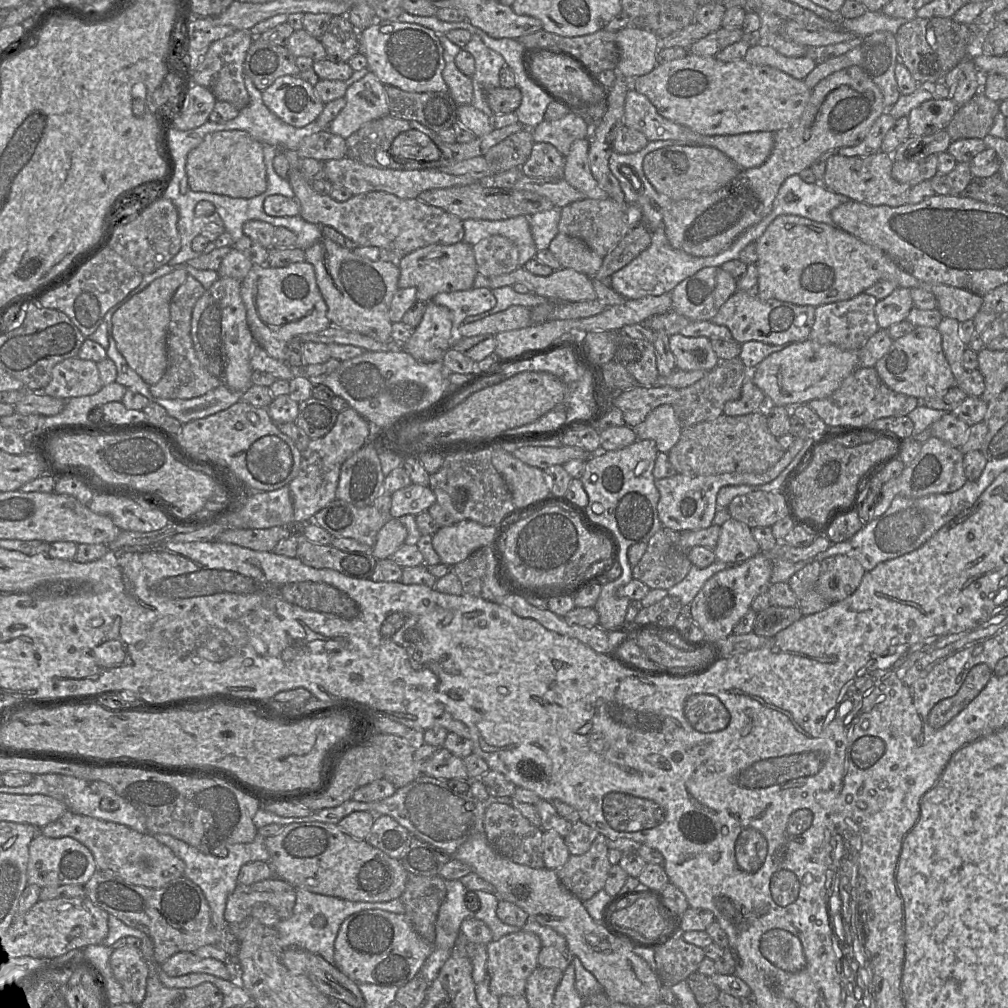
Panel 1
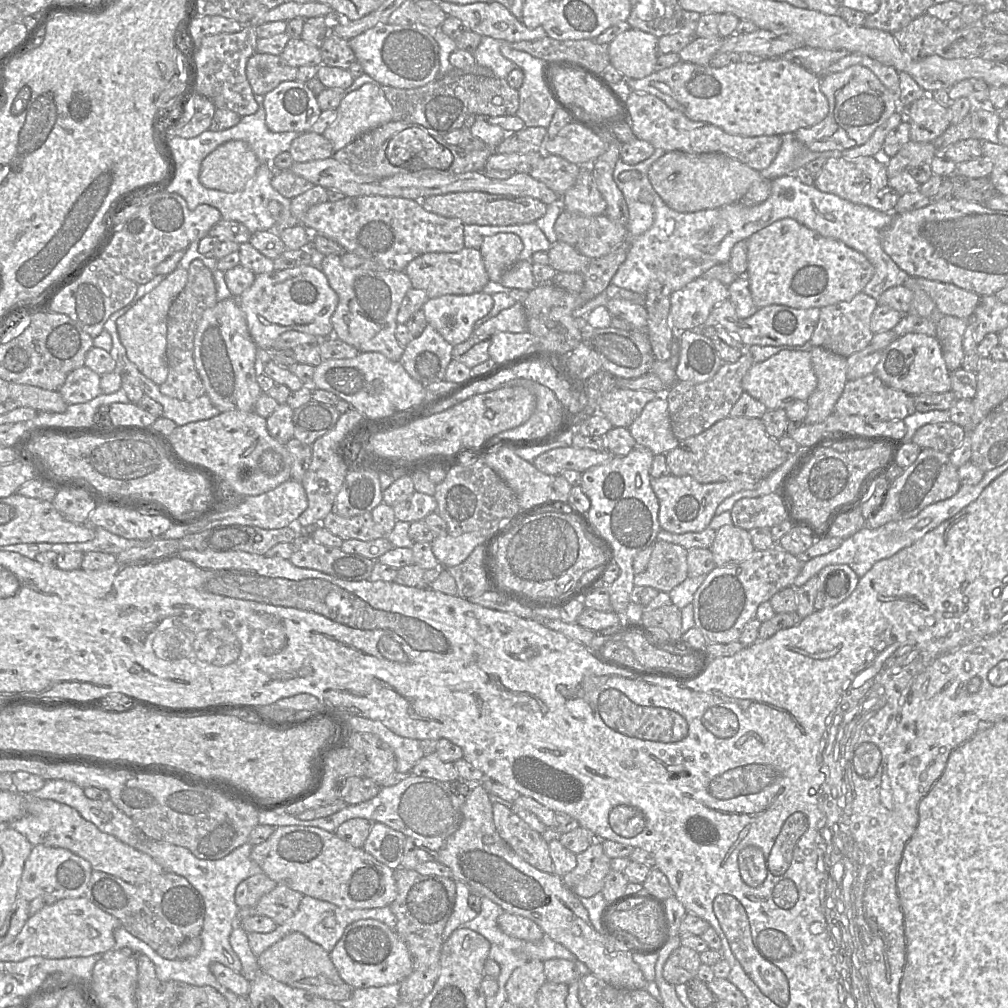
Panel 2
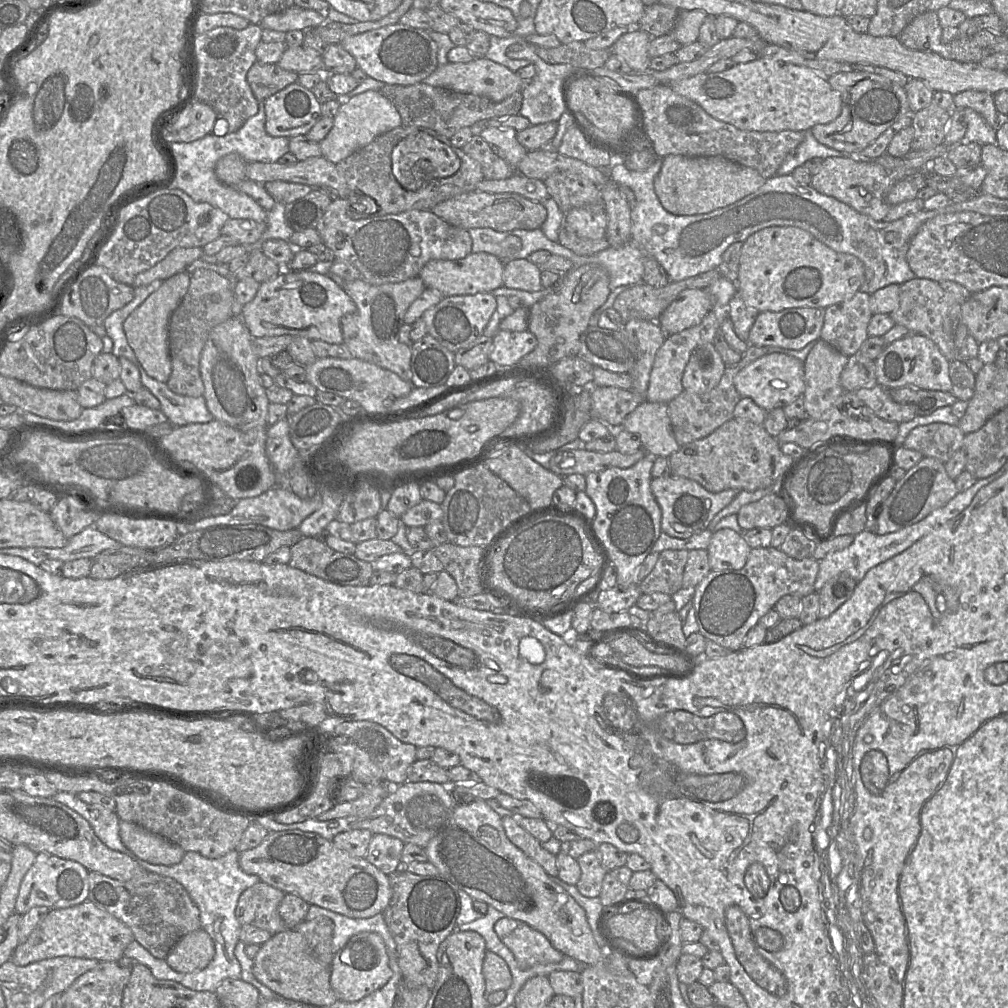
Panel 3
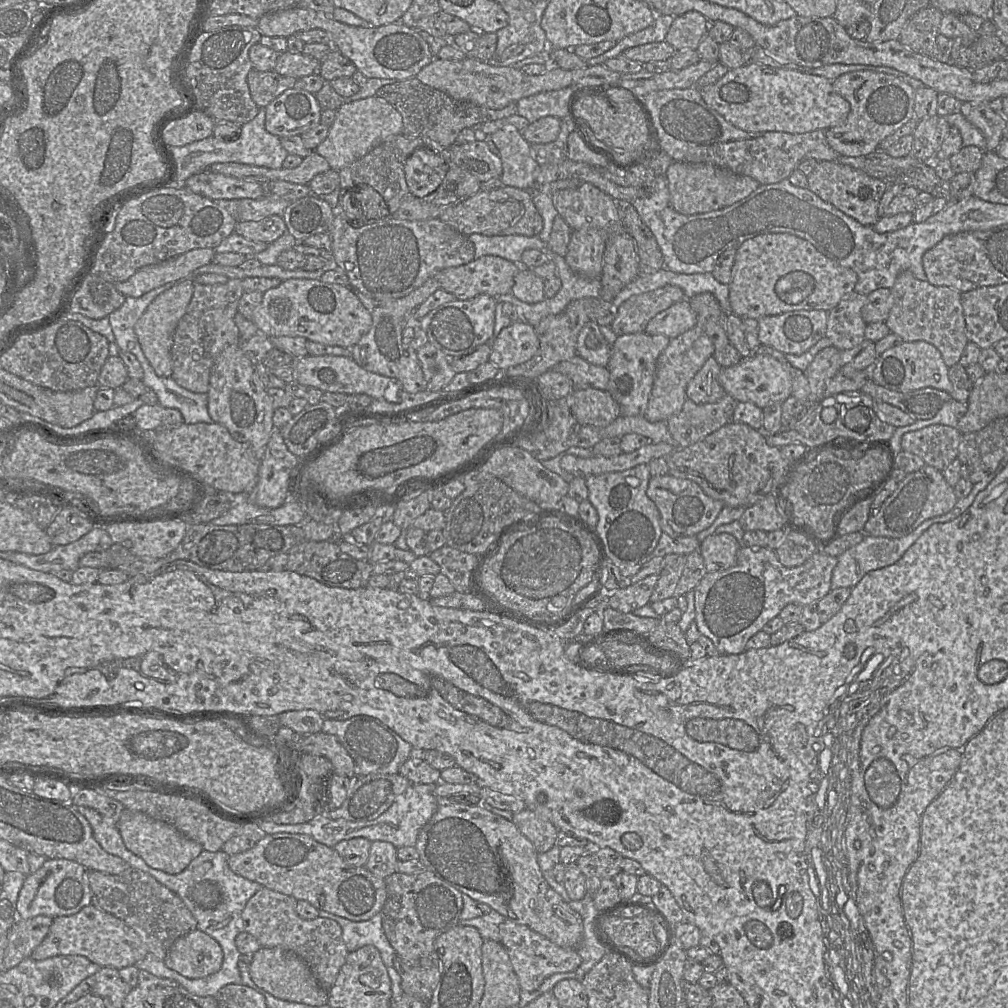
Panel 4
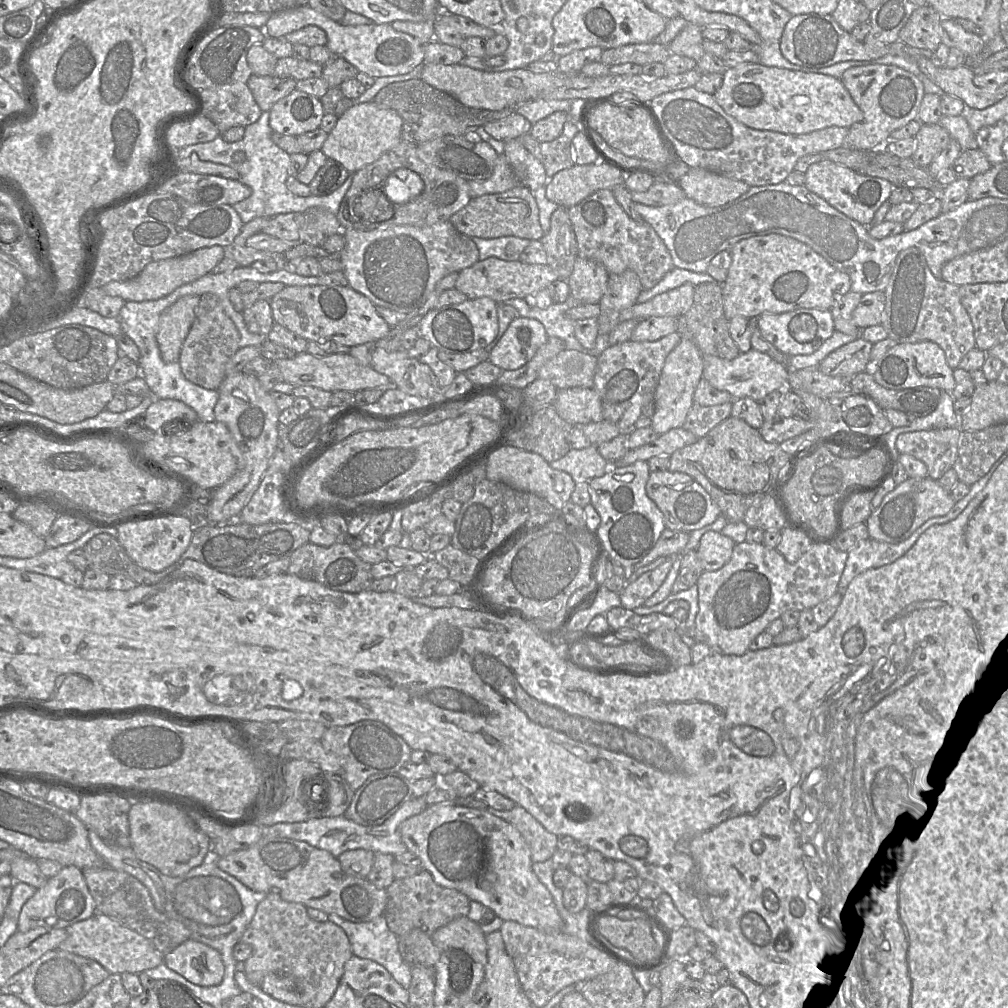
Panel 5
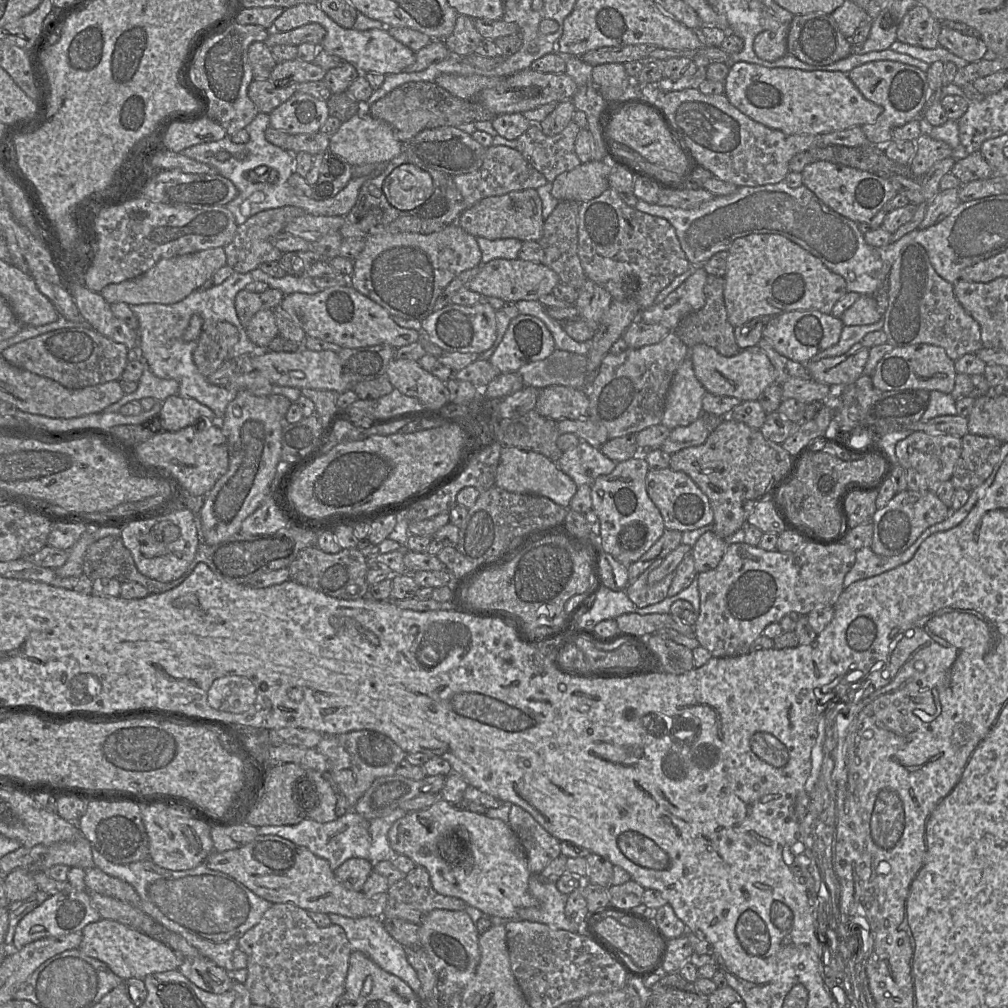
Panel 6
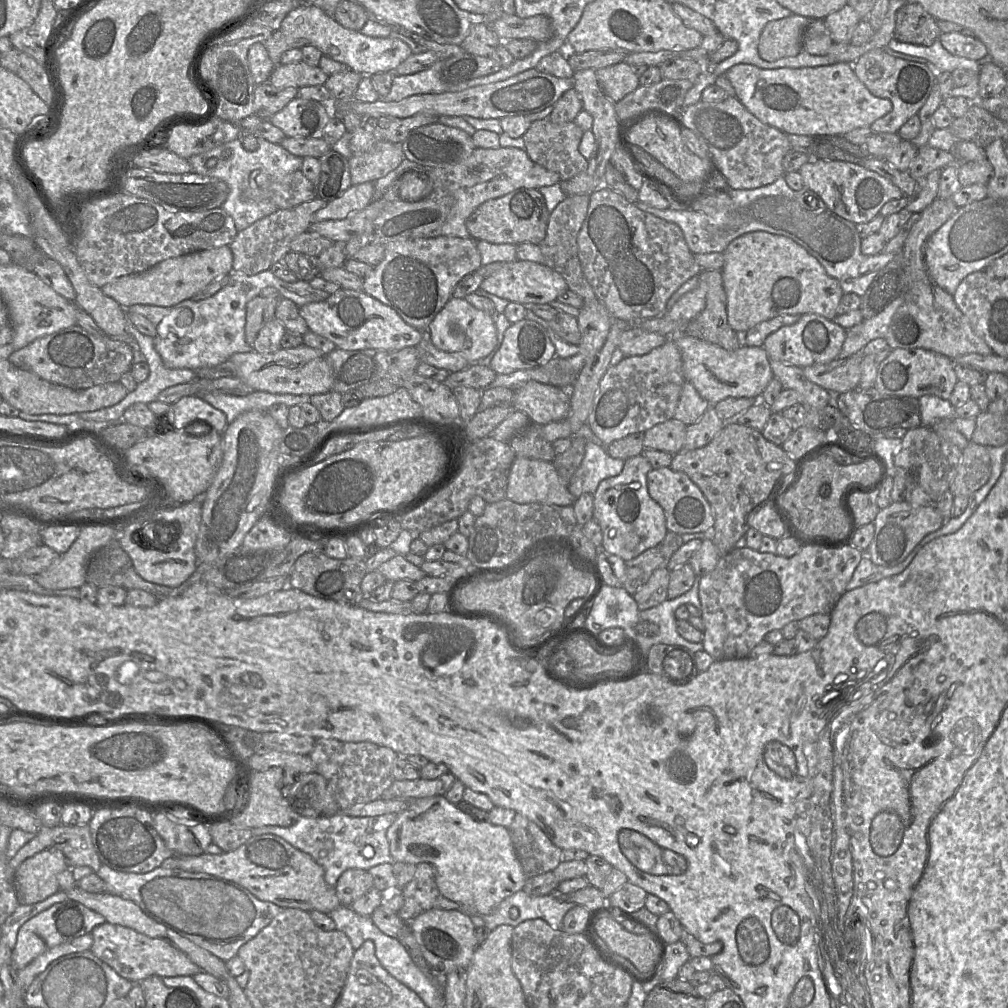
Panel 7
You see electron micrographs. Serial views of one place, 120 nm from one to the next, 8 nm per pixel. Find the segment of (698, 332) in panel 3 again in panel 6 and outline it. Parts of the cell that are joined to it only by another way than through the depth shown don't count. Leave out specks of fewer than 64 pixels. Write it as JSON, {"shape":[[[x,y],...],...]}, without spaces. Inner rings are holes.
{"shape":[[[686,358],[678,367],[669,387],[661,424],[670,430],[688,426],[703,414],[702,399],[706,390],[696,378],[690,358]]]}

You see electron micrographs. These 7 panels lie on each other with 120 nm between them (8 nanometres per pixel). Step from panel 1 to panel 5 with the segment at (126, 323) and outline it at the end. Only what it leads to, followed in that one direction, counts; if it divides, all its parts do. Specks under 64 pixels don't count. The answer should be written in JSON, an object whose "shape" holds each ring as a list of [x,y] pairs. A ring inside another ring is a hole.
{"shape":[[[183,296],[162,312],[156,339],[164,362],[179,360],[183,342],[195,319],[199,297]]]}

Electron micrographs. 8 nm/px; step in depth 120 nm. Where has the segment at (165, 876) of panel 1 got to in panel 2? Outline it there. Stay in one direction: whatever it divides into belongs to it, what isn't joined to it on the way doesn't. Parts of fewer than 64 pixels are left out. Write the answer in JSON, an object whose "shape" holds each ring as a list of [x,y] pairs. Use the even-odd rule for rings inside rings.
{"shape":[[[24,796],[25,813],[8,825],[23,834],[33,846],[65,848],[87,860],[93,870],[114,875],[130,884],[142,884],[164,873],[163,867],[151,856],[100,831],[76,809],[54,800]]]}

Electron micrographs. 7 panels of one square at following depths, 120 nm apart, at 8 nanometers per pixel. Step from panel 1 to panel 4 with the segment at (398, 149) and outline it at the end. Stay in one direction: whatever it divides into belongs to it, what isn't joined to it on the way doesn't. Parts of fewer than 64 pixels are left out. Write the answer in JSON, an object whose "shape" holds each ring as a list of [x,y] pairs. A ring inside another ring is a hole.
{"shape":[[[420,147],[417,148],[405,161],[405,178],[412,195],[420,198],[433,192],[445,178],[450,167],[450,162],[455,164],[450,159],[449,149],[438,151],[440,151],[440,153],[427,147]]]}

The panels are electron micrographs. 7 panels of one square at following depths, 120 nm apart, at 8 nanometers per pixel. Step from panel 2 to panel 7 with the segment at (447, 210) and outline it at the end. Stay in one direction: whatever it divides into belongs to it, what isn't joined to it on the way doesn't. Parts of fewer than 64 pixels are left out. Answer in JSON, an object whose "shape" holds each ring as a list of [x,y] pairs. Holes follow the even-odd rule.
{"shape":[[[519,188],[504,196],[490,199],[479,205],[466,219],[465,225],[475,240],[494,244],[540,244],[545,238],[550,213],[538,189]]]}

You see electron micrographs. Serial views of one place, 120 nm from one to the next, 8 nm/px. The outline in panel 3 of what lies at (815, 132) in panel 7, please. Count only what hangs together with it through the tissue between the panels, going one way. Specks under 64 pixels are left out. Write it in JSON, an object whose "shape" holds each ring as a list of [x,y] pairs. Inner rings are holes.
{"shape":[[[759,57],[748,63],[735,64],[722,72],[703,72],[669,85],[677,94],[700,105],[713,118],[745,131],[807,131],[815,125],[834,121],[842,111],[840,93],[831,88],[828,77],[807,67],[765,57]]]}

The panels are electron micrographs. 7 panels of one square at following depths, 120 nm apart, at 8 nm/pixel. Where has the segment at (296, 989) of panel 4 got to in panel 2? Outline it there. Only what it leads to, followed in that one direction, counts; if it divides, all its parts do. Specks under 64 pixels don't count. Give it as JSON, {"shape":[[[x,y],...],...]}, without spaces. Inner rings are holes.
{"shape":[[[300,932],[284,936],[257,956],[257,963],[261,971],[275,980],[327,1000],[347,1000],[354,990],[342,980],[330,959],[330,954]]]}

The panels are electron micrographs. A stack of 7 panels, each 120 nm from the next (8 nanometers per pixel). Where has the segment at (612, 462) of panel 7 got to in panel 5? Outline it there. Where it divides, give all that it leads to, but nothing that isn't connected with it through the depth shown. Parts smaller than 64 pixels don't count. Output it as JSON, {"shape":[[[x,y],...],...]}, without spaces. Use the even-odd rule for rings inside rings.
{"shape":[[[593,445],[583,449],[571,448],[562,458],[549,463],[553,469],[568,473],[576,484],[602,477],[609,471],[610,464]]]}

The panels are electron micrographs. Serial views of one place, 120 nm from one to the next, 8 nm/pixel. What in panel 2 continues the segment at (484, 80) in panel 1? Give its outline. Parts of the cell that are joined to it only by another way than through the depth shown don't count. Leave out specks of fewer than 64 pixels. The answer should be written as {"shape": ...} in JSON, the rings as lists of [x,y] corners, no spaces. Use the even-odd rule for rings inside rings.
{"shape":[[[482,36],[479,46],[473,52],[476,64],[489,68],[495,77],[505,79],[517,67],[500,52],[500,46],[508,44],[505,40]]]}

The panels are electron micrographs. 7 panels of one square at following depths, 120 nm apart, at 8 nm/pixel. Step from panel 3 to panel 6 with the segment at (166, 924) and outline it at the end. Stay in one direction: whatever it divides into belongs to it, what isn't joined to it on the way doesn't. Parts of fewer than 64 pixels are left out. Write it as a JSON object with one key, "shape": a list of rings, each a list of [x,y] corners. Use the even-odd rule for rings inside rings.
{"shape":[[[95,866],[85,869],[84,882],[89,891],[94,891],[129,903],[136,908],[141,908],[141,899],[132,885],[106,874]]]}

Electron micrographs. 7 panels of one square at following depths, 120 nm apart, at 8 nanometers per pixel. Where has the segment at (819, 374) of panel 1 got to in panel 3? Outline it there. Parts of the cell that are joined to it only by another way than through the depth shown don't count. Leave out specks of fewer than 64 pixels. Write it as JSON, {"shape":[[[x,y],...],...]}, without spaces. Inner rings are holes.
{"shape":[[[782,353],[764,355],[736,374],[734,386],[741,397],[752,399],[766,412],[783,408],[797,398],[803,397],[805,391],[804,362]]]}

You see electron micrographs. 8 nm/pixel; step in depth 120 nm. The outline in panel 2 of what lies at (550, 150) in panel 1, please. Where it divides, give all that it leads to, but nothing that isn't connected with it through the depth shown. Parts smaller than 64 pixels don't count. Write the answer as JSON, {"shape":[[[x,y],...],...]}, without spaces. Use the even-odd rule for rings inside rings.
{"shape":[[[543,154],[542,159],[529,175],[544,183],[562,198],[566,191],[575,184],[580,169],[579,165],[560,156]]]}

